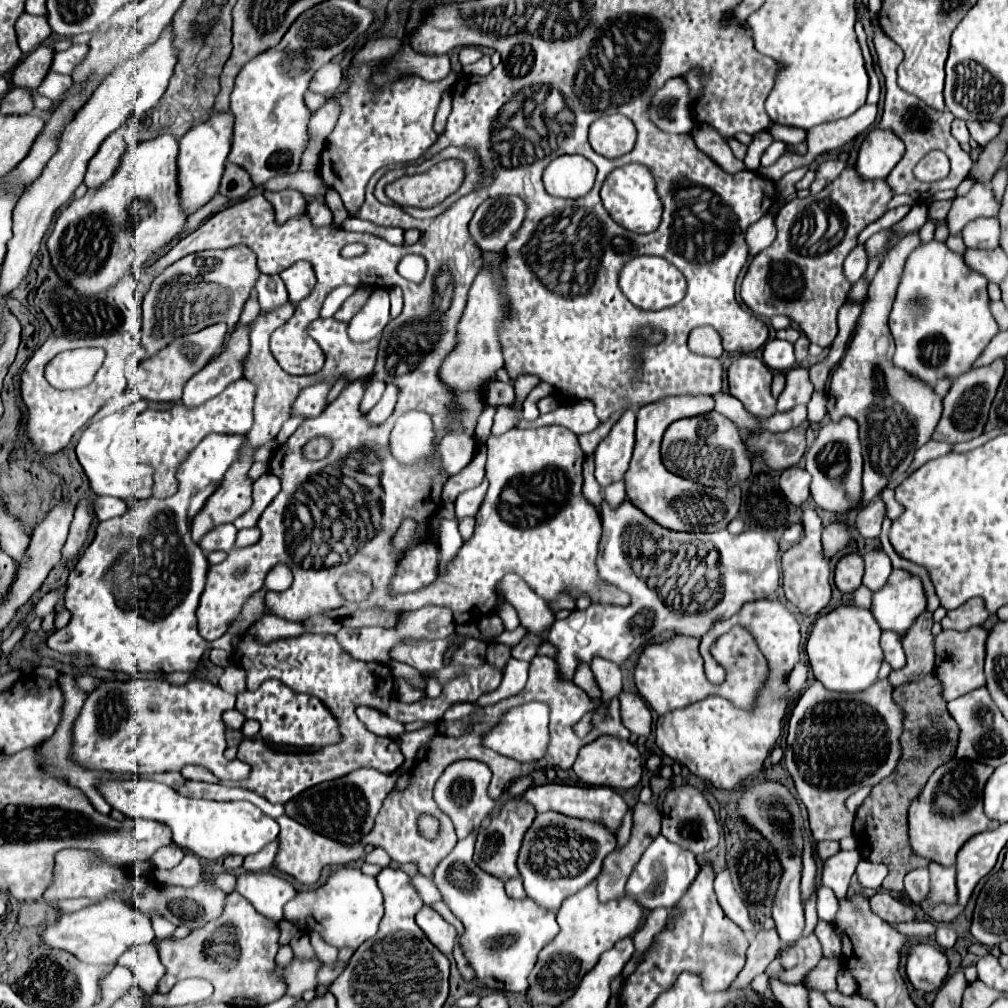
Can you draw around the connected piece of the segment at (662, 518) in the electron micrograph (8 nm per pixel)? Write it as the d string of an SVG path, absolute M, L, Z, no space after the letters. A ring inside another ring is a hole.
M675 395L665 397L661 401L649 403L637 411L637 441L629 471L625 473L625 487L627 499L641 509L649 519L669 531L695 531L695 533L711 533L725 529L739 513L741 491L739 487L731 489L711 489L699 483L681 479L669 473L659 455L659 443L663 439L665 429L681 419L681 417L695 417L701 413L709 413L715 407L711 395Z

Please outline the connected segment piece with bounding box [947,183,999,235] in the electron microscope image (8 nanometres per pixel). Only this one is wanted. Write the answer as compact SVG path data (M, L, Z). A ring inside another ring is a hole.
M975 183L971 191L963 197L957 197L949 215L947 215L947 225L951 235L959 235L961 229L977 219L977 217L997 217L999 203L991 191L991 187L983 183Z

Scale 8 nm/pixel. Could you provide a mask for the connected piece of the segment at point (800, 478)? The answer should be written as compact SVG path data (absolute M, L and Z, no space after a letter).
M803 467L785 469L779 479L779 487L783 495L787 497L789 503L797 507L809 499L809 483L811 483L811 475L807 475Z

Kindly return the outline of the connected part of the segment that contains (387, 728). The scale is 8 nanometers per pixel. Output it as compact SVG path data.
M361 706L359 709L356 709L356 715L359 717L359 721L365 723L365 727L367 727L371 733L375 733L375 735L399 739L399 737L405 733L403 723L393 721L393 719L385 717L383 713L379 713L379 711L375 711L375 709L369 709L367 706Z

